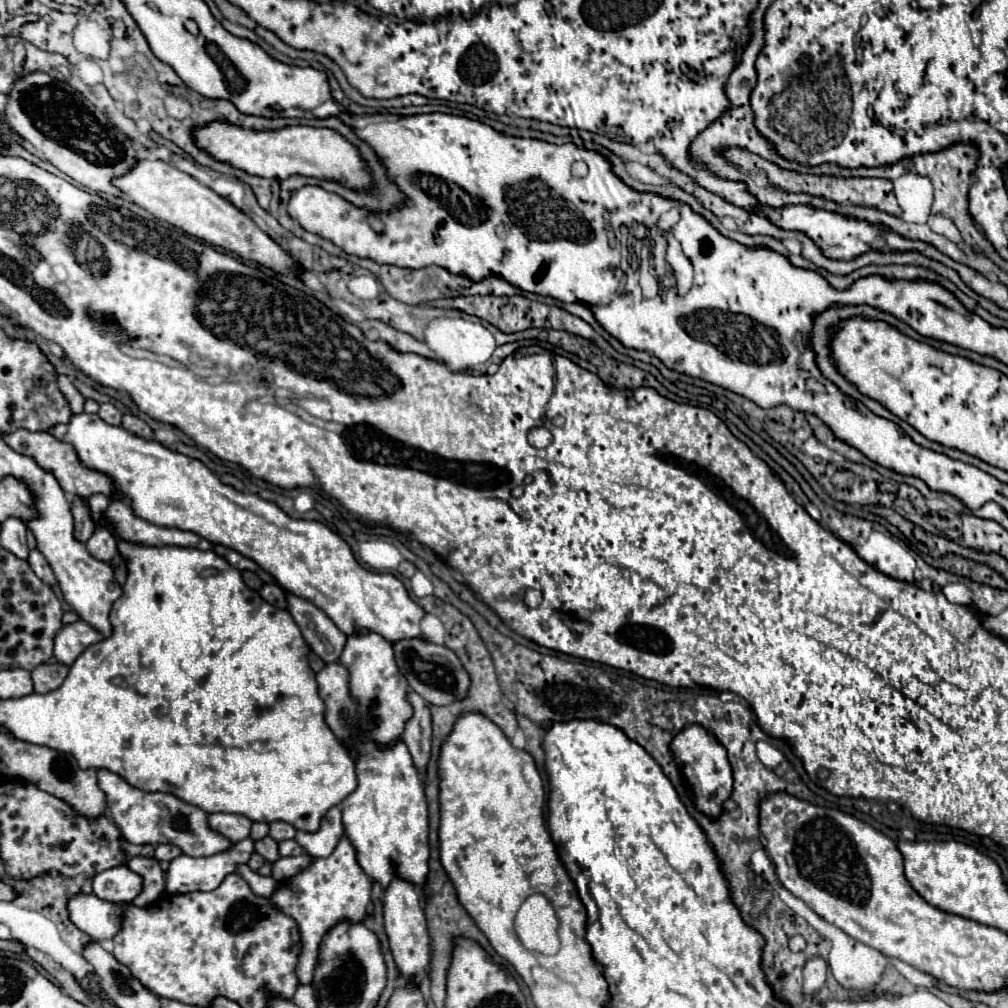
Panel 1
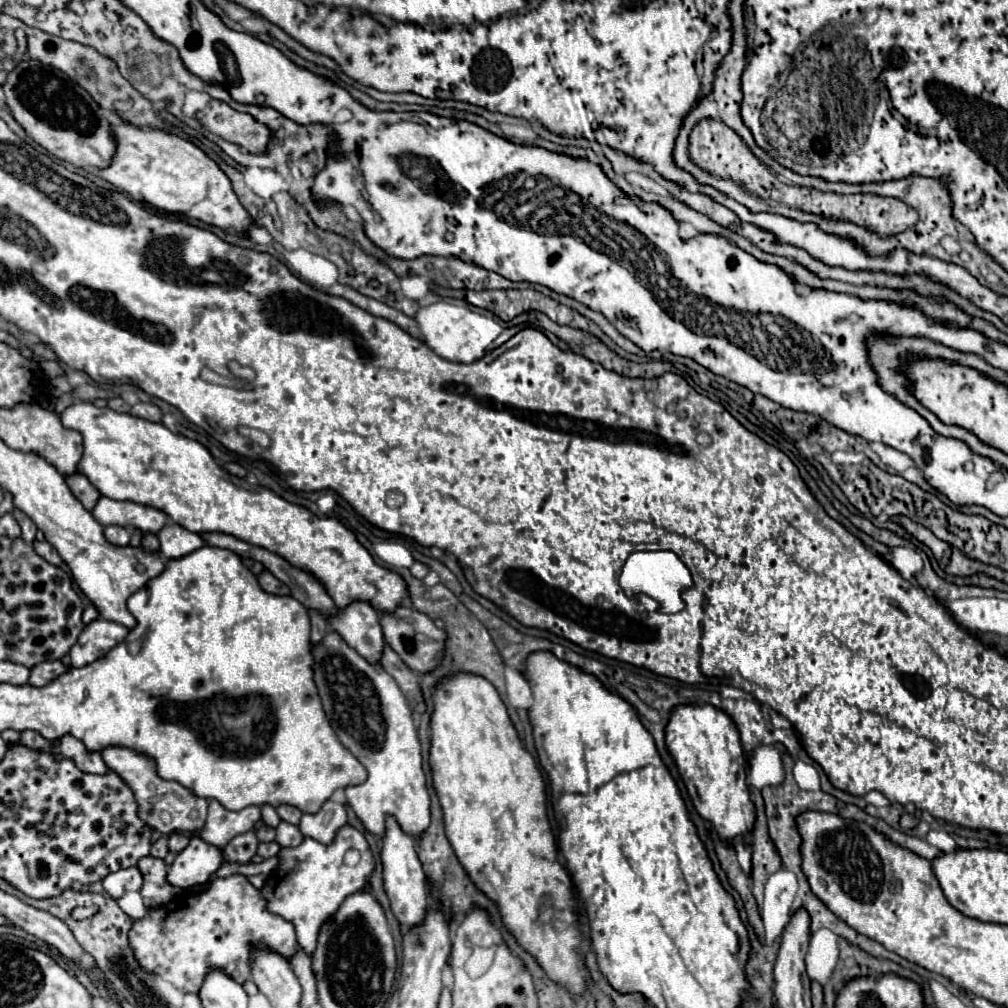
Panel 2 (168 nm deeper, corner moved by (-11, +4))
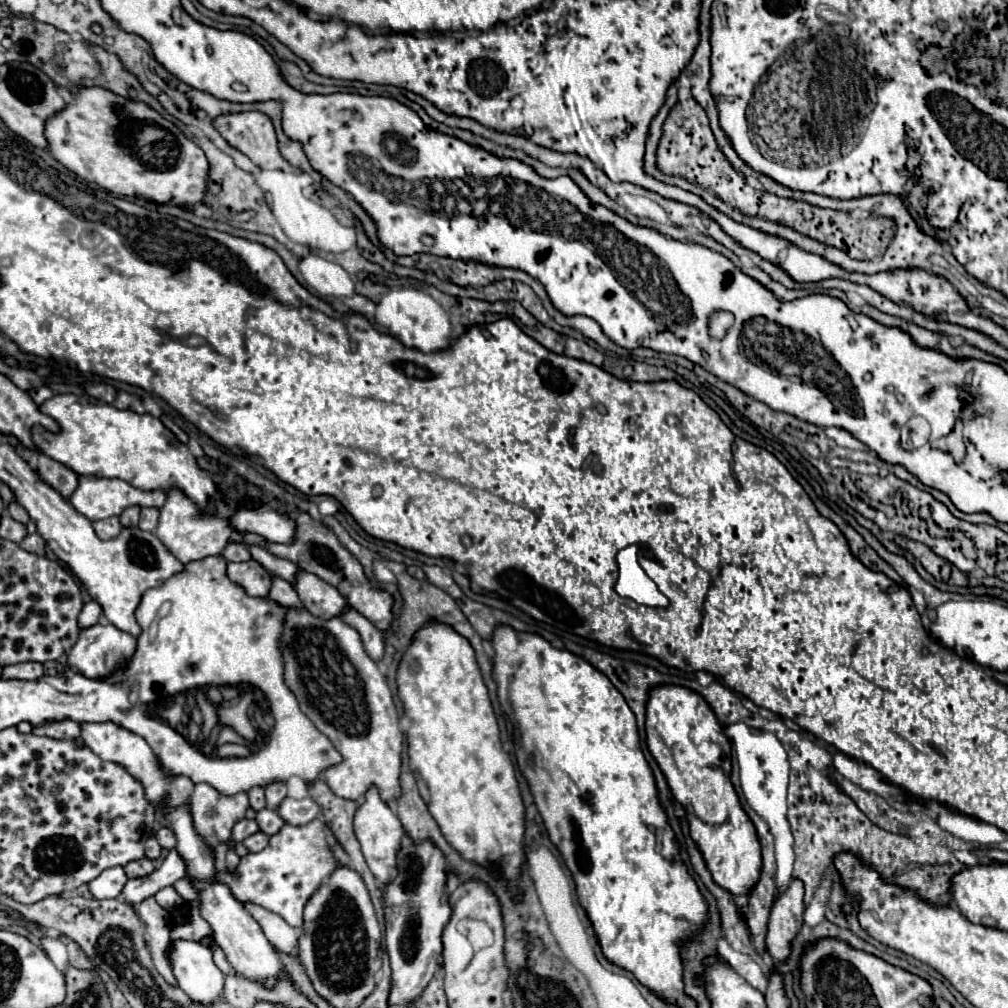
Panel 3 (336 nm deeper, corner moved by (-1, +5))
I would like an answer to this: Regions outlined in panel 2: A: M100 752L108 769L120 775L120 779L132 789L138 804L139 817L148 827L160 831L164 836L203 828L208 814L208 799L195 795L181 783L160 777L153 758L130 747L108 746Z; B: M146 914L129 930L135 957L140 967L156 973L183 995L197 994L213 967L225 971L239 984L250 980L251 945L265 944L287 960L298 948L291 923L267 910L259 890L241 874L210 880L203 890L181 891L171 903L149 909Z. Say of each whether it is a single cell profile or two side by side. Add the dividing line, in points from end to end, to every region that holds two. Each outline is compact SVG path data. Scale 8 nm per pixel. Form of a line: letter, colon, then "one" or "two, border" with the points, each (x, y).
A: one
B: one

